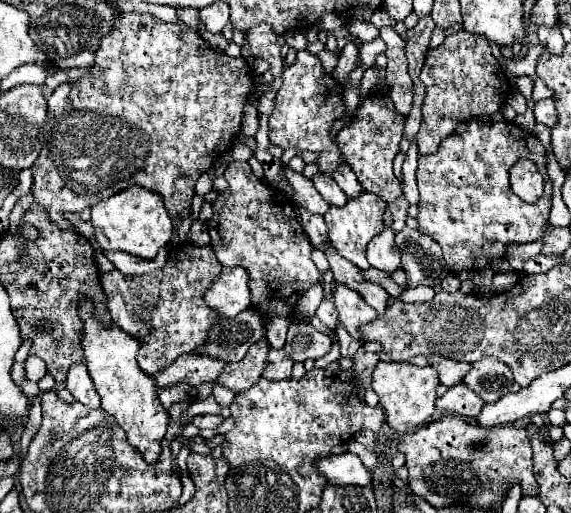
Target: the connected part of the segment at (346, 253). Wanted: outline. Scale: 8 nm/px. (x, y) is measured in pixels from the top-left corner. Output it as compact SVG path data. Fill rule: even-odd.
M362 191L360 197L356 199L348 199L348 203L344 207L330 207L324 215L326 225L328 225L328 235L330 235L330 243L332 247L350 263L354 263L360 269L368 269L370 263L366 259L366 247L370 243L370 239L374 235L378 235L378 231L382 231L384 227L384 211L386 211L386 201L378 199L378 195Z

